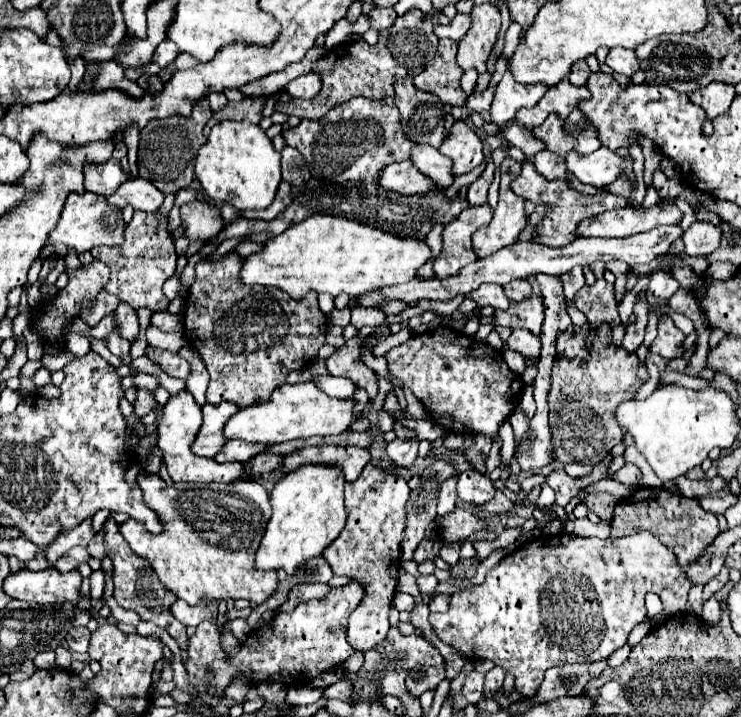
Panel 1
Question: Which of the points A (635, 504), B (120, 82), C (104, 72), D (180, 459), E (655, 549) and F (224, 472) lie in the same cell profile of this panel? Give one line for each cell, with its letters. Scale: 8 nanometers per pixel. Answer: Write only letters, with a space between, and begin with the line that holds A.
A
B C
D F
E

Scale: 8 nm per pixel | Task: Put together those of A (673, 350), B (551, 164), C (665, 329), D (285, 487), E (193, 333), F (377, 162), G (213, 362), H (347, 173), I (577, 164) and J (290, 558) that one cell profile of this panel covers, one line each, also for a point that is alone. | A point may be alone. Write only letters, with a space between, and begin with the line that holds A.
A C
B
D J
E G
F H
I

